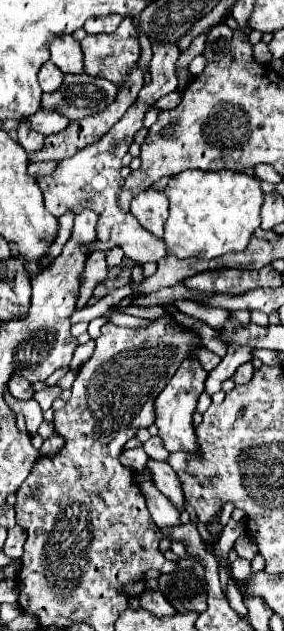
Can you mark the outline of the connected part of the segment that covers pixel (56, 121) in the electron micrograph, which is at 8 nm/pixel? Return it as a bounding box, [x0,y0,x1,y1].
[33,109,69,135]

